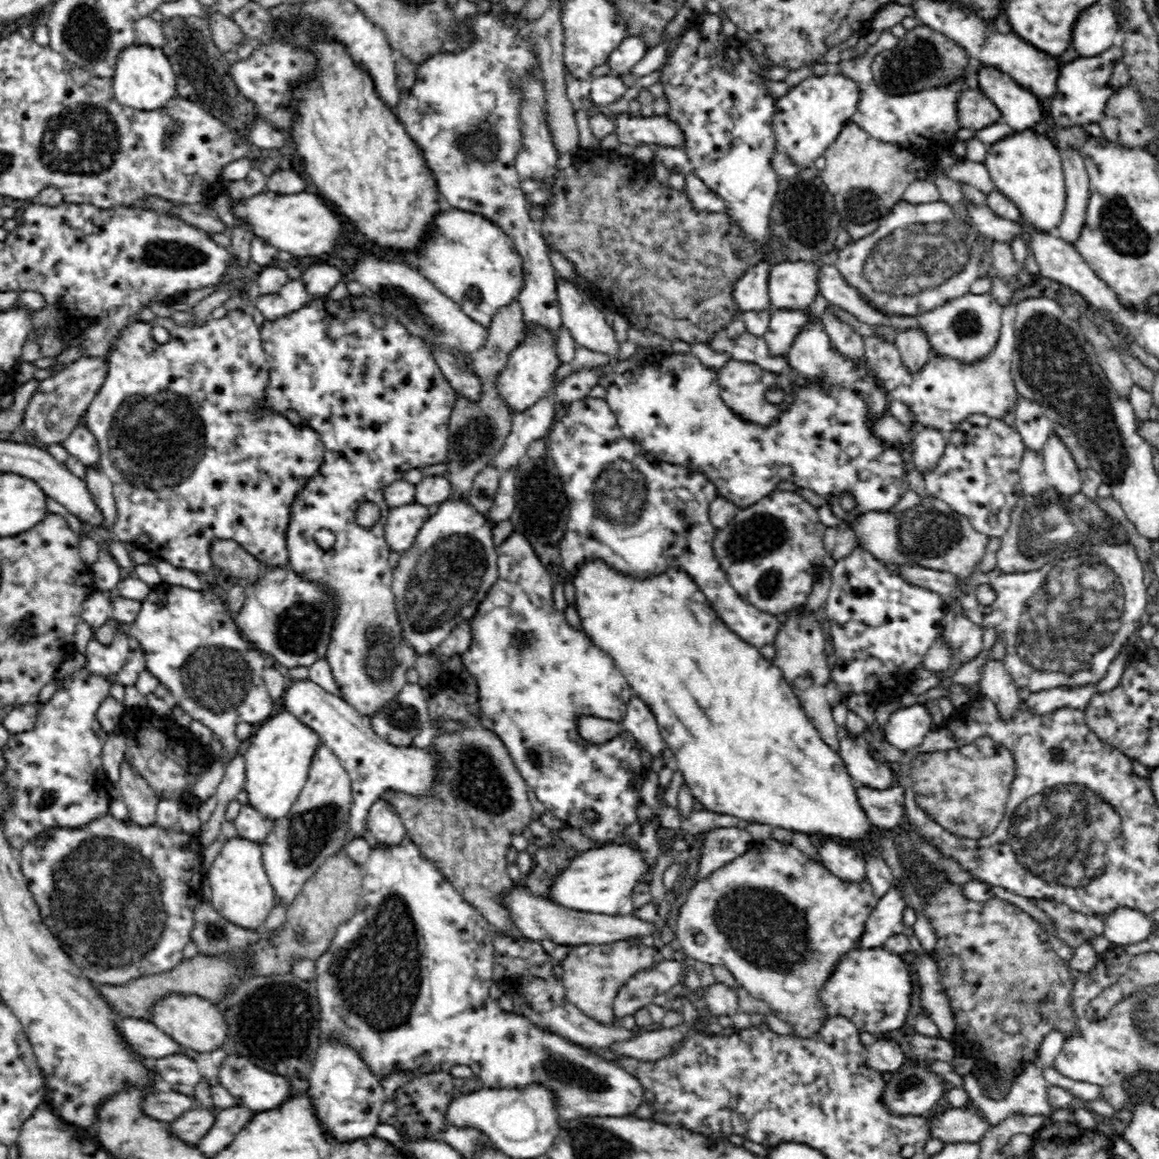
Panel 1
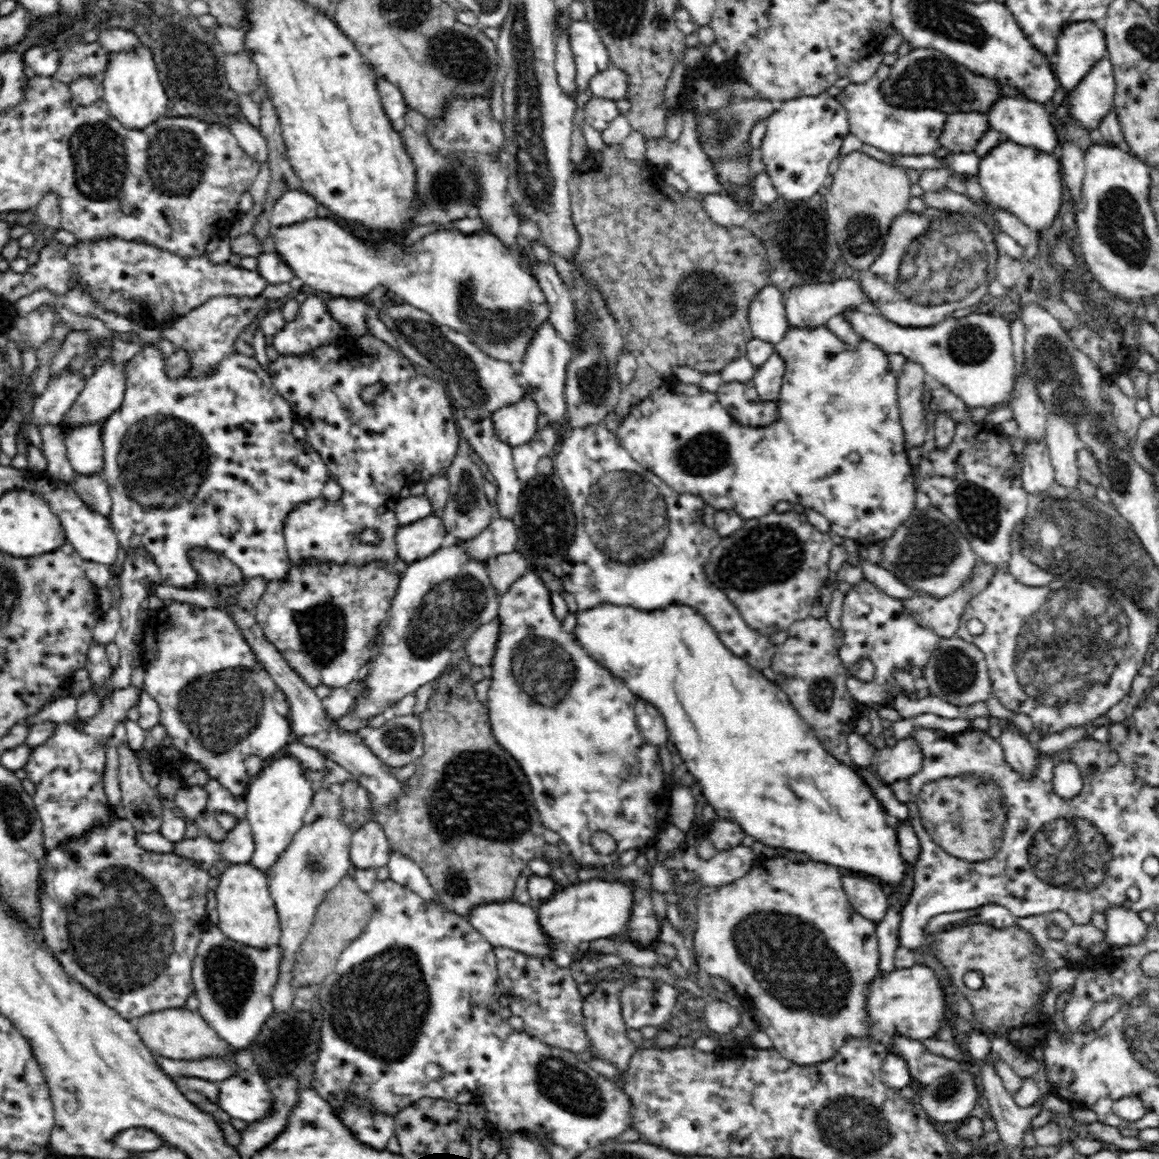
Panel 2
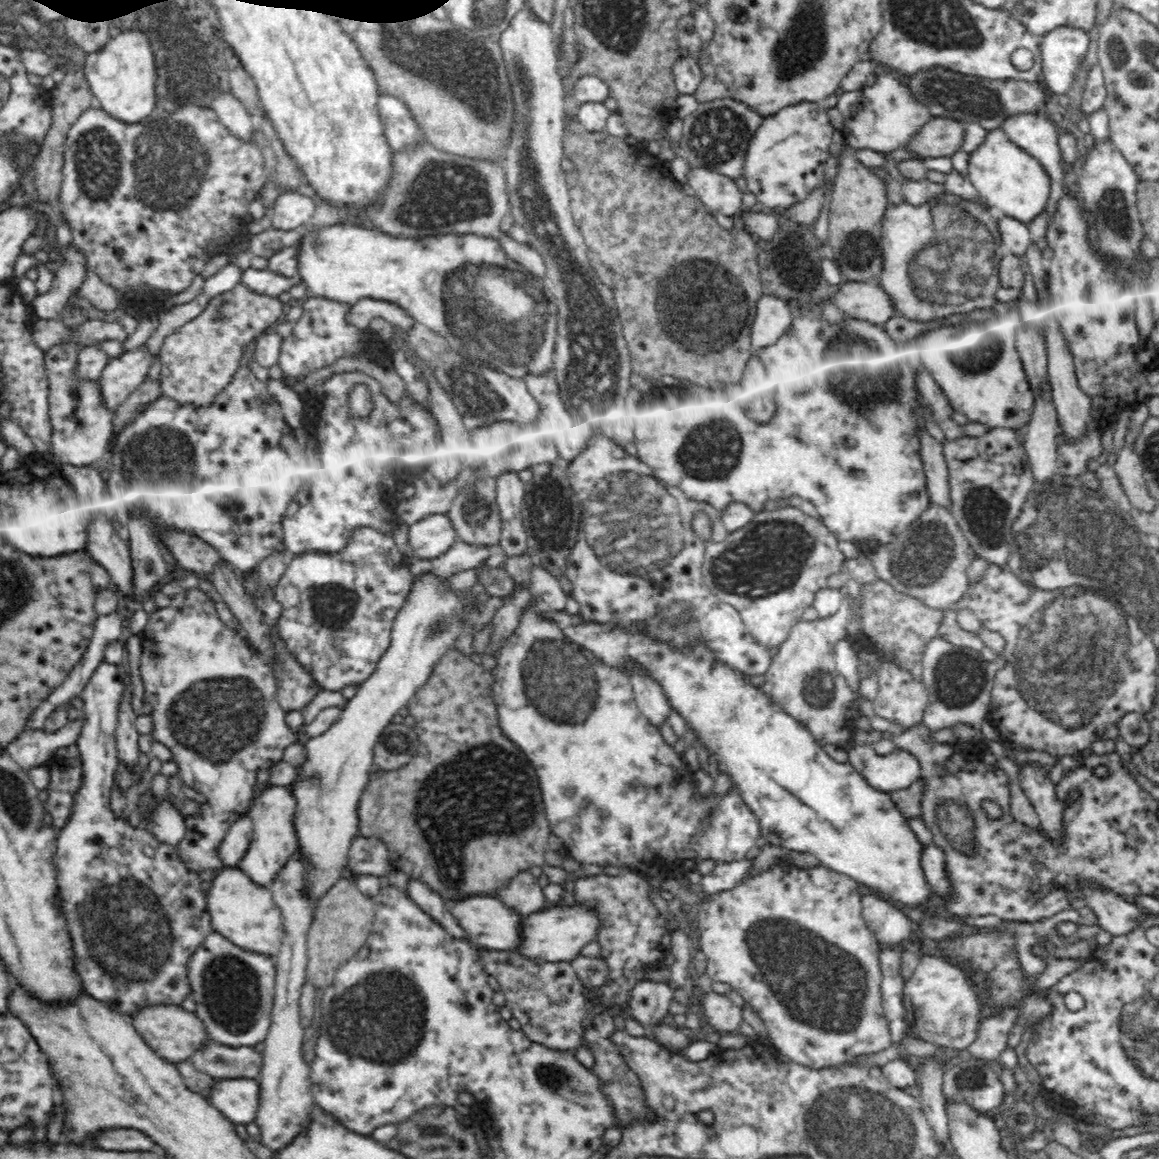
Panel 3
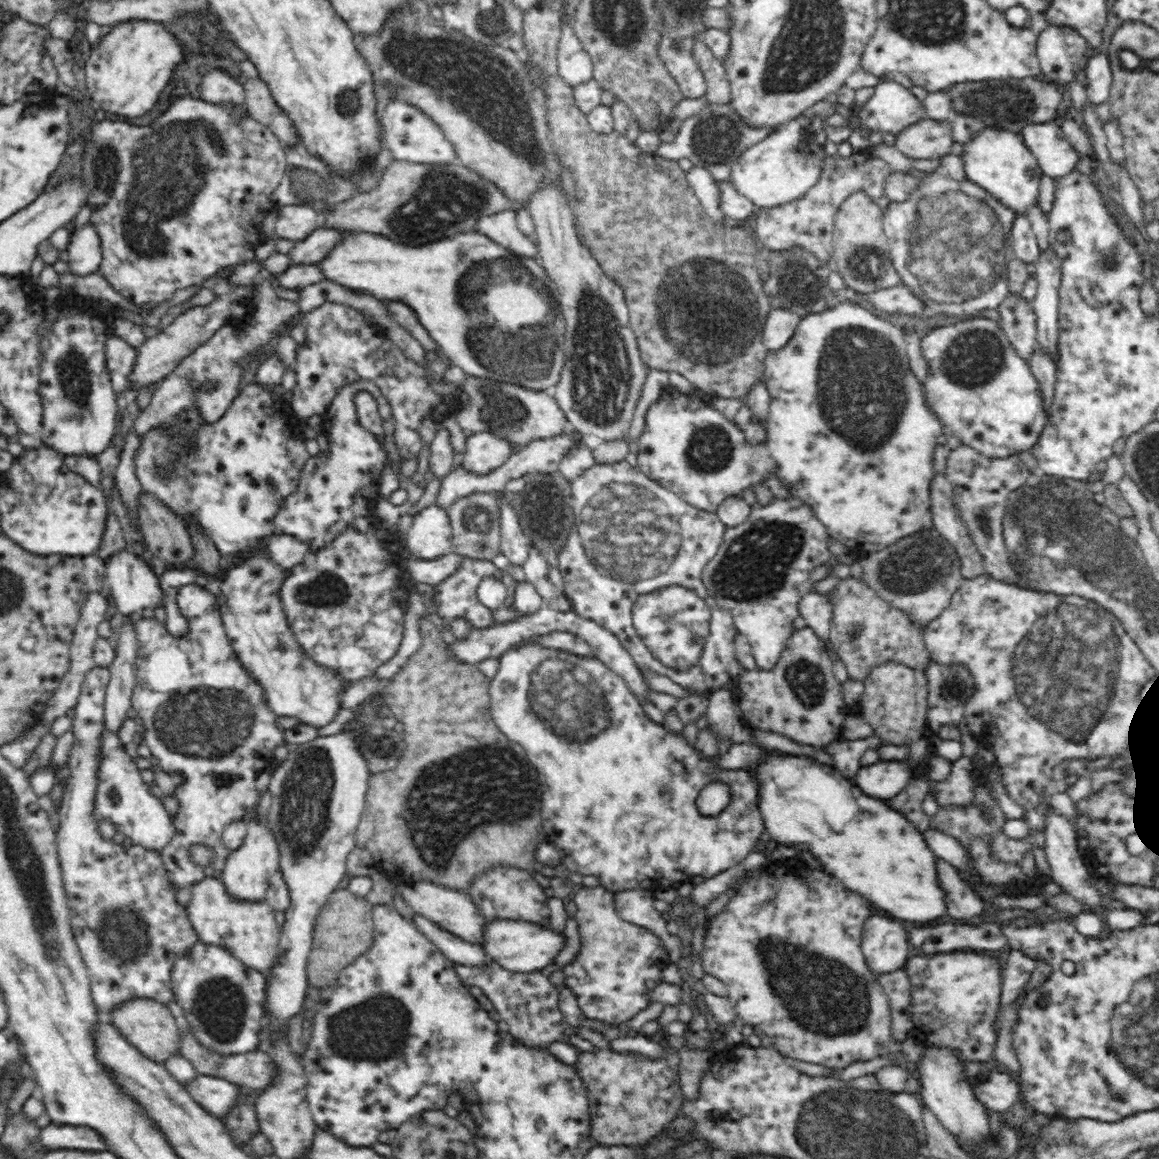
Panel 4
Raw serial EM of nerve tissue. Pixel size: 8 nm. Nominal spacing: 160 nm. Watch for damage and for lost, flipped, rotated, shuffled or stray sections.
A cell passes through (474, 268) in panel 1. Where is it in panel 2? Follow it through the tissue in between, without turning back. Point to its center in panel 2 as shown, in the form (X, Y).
(471, 282)

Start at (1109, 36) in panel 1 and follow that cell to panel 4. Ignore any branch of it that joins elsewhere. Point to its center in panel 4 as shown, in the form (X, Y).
(1062, 54)

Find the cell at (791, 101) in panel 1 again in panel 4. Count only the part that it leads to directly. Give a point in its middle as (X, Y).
(783, 169)

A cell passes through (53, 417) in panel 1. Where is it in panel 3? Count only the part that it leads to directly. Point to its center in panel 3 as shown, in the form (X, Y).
(124, 374)

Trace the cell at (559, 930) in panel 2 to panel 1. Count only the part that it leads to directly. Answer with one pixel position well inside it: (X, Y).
(600, 882)

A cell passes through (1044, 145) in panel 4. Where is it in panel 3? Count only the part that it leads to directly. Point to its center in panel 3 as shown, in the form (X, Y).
(1039, 137)

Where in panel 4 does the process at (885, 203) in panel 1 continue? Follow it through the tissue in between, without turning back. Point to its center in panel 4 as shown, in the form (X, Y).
(860, 248)

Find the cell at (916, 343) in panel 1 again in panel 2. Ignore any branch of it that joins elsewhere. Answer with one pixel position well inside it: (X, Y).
(911, 380)

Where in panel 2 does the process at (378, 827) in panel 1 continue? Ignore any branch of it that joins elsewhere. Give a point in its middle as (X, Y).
(402, 871)

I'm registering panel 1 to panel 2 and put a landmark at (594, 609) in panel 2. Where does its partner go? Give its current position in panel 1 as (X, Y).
(588, 591)

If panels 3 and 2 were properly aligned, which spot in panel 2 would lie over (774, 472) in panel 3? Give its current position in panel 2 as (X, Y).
(769, 473)

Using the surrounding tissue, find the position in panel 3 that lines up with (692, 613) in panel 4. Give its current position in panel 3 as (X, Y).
(697, 612)

